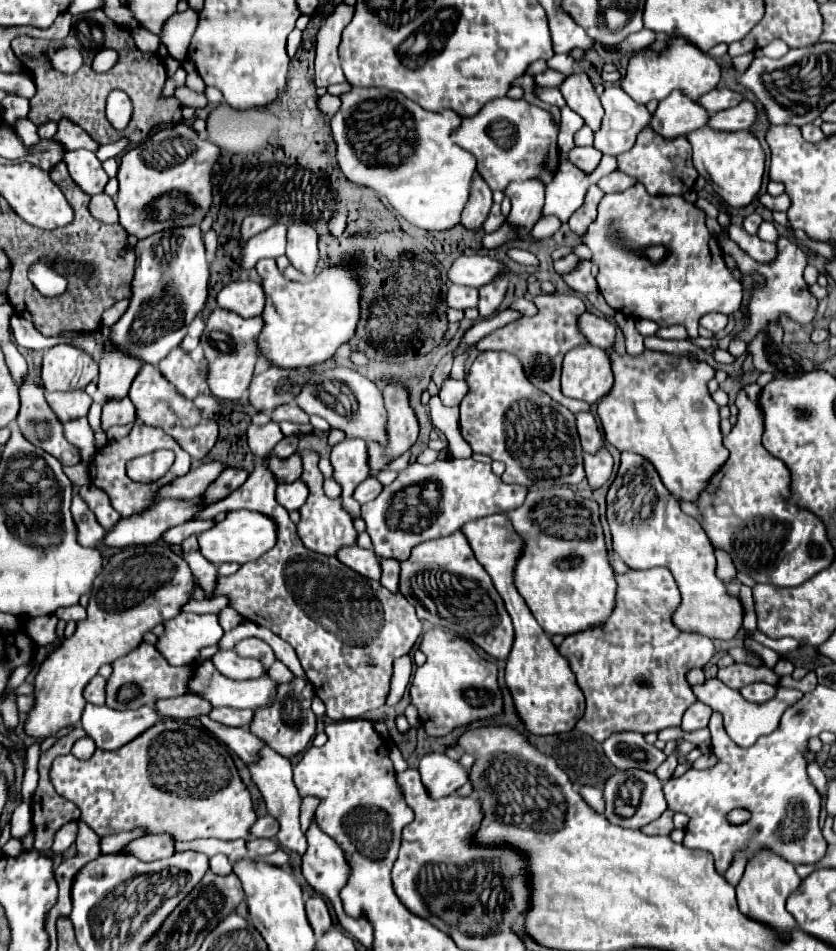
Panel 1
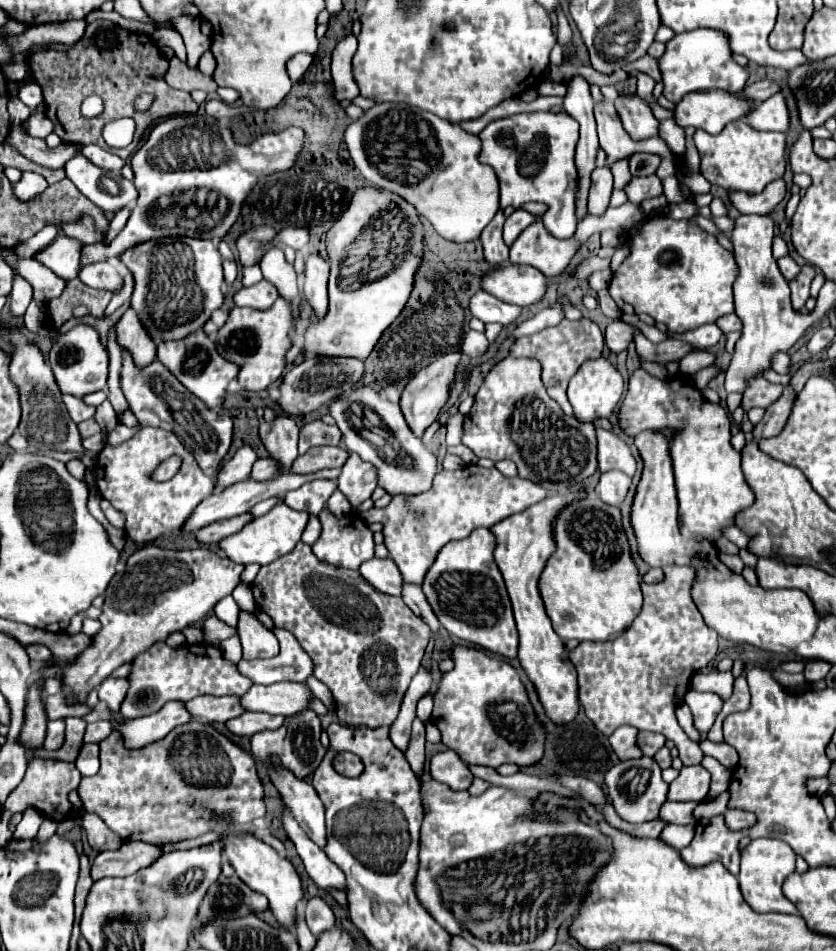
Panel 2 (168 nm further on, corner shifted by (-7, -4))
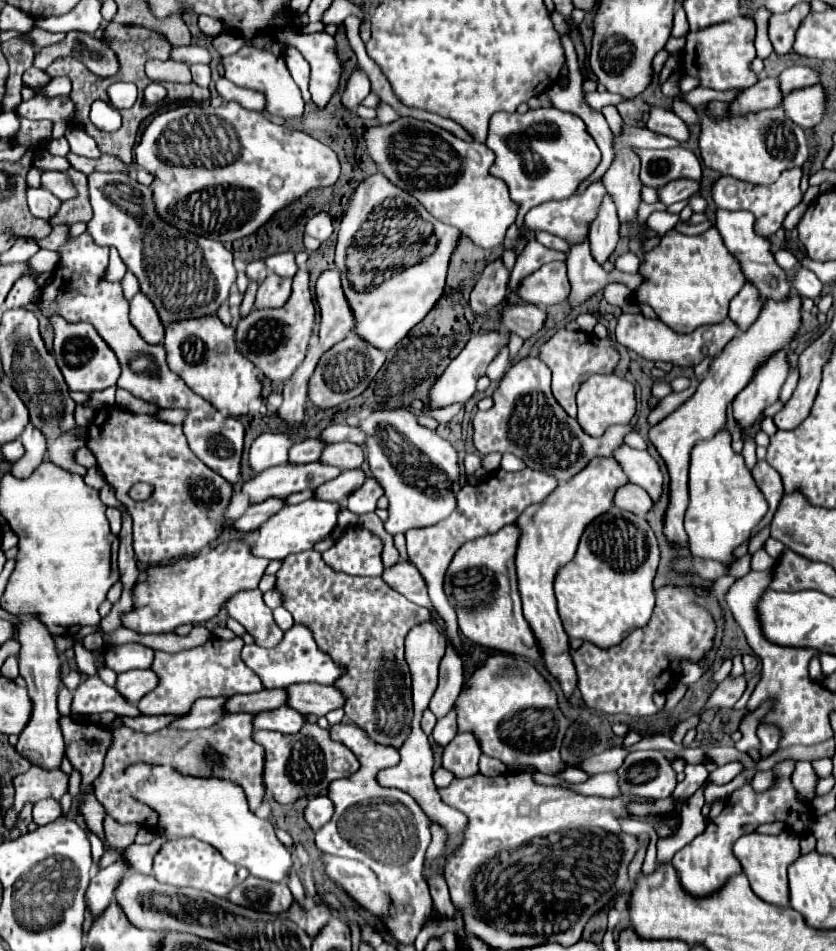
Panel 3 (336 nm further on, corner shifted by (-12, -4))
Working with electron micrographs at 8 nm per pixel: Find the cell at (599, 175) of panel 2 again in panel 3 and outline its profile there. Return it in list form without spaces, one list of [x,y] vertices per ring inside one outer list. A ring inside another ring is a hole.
[[[606,195],[602,205],[600,205],[600,213],[598,219],[592,223],[590,227],[590,251],[592,257],[596,259],[596,263],[606,263],[610,259],[610,255],[616,249],[618,243],[618,217],[616,217],[616,209],[612,199]]]

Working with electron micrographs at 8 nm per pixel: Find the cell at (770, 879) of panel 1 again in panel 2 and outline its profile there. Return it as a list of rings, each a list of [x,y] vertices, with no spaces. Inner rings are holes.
[[[753,839],[749,847],[741,853],[741,873],[739,873],[739,885],[743,899],[749,903],[749,907],[757,913],[787,913],[795,915],[797,907],[783,895],[783,881],[787,875],[795,871],[795,859],[797,855],[791,851],[791,847],[785,841],[779,839]]]

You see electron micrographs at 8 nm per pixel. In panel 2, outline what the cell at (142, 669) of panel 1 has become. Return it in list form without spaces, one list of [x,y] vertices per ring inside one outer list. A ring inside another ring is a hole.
[[[181,631],[173,632],[165,640],[151,645],[145,653],[137,655],[131,663],[131,673],[129,673],[129,691],[121,703],[121,715],[125,719],[135,719],[135,717],[143,717],[143,715],[151,715],[155,711],[159,711],[167,701],[189,701],[197,695],[243,695],[253,683],[243,677],[237,667],[229,661],[223,659],[223,653],[219,647],[209,645],[209,643],[193,643],[186,641]]]

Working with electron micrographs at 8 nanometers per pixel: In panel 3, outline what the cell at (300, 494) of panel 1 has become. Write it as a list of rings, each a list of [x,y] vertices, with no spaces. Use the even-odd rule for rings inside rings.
[[[350,469],[350,471],[342,471],[336,479],[332,479],[330,483],[324,483],[322,487],[316,489],[316,499],[322,501],[346,501],[348,495],[352,495],[358,487],[362,487],[362,483],[366,481],[366,473],[362,469]]]

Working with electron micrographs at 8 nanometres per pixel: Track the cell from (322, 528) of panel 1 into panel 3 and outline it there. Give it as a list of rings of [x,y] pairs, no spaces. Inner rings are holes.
[[[356,525],[346,529],[346,533],[322,553],[324,563],[348,575],[368,575],[378,577],[382,575],[382,541],[372,535],[368,529]]]

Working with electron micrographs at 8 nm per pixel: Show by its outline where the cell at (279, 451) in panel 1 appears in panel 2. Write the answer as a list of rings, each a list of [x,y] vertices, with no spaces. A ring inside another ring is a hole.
[[[323,421],[305,423],[299,429],[299,453],[307,453],[313,445],[337,445],[341,439],[341,431],[335,425],[325,425]]]

